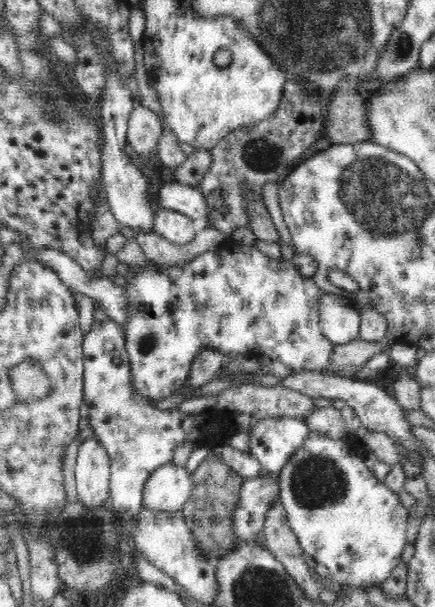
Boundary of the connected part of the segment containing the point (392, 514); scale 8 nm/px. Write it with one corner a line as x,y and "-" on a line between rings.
312,431
309,437
305,438
302,447
294,450
294,453
288,457
288,463
284,463
284,467
278,471
280,501
287,513
289,526
296,534
298,543
305,551
305,555
310,555
317,563
322,563
324,567
328,568
333,580
333,586
341,585
342,587
352,586
357,588
379,586
392,577
393,569
401,563
400,556
402,555
402,551
404,551
404,547
406,547
406,543
408,543
408,539
406,538
408,537
408,533
406,533
406,529
408,529
408,509
400,502
397,493
390,491
384,482
380,482
380,480
372,474
370,469
364,464
364,459
362,459
360,455
354,455
352,445
350,445
348,441
350,441
350,439
346,439
346,441
342,441
342,439
334,441
329,437
323,437
323,435

